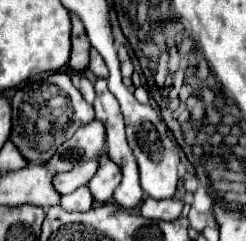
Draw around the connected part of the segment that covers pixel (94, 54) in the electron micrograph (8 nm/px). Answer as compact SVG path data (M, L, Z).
M90 51L90 71L96 75L96 77L108 77L108 67L106 67L106 63L104 63L104 59L102 59L102 55L98 53L98 51Z

